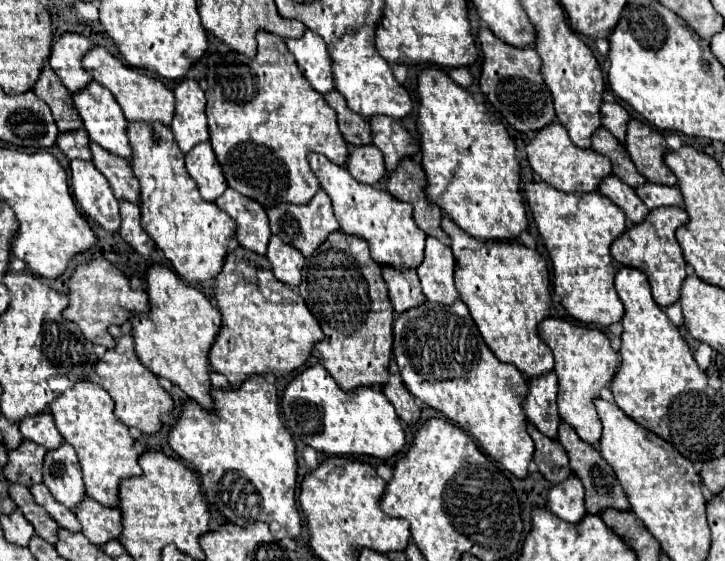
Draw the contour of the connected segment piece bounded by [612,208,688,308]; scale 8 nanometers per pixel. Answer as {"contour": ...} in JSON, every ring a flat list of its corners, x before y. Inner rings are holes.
{"contour":[[656,208,646,216,642,224,634,224,612,244,612,256,616,262,620,262,622,266,638,268,648,276,652,296,660,308,668,308,678,302,682,282,686,280,686,260,676,240,678,226,686,222,688,214,684,208]]}

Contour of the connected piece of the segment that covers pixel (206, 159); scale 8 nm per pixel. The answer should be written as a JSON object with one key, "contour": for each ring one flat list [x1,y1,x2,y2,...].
{"contour":[[210,142,198,144,186,154,186,170,196,180,206,202,216,202,228,188]]}

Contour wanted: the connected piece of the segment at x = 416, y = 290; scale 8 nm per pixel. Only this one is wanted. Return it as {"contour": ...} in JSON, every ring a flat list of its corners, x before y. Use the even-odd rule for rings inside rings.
{"contour":[[384,266,382,274,384,274,384,280,386,280,388,290,390,290,392,306,394,306,394,310,398,314,402,314,402,312,406,312,410,308,416,308,416,306,426,302,426,296,422,294,422,286,420,286,416,270,398,272,394,268]]}

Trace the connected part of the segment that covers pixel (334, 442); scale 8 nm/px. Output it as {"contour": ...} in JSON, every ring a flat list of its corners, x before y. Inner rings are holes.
{"contour":[[322,364,310,366,298,374,282,398,282,414,286,426,306,446,330,456,372,456,388,460,404,450,406,434,394,406,374,388,344,392]]}

